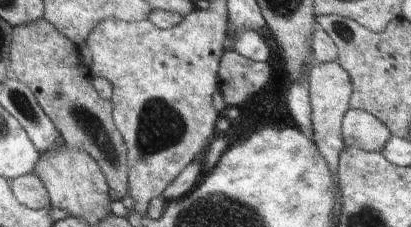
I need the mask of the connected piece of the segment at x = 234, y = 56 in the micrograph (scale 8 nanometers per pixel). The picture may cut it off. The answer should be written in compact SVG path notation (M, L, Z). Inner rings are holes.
M227 48L219 62L217 88L226 108L239 107L243 98L262 89L272 68L267 61L256 62Z

